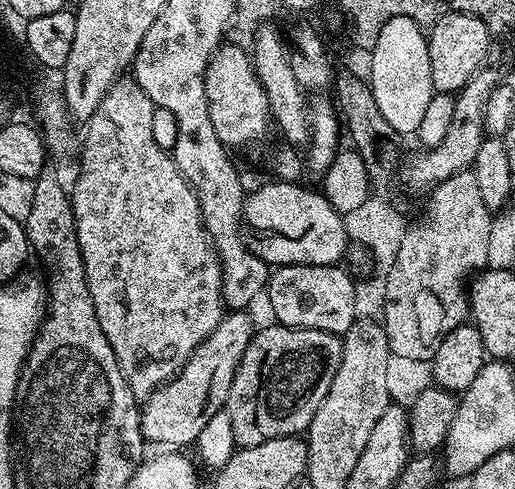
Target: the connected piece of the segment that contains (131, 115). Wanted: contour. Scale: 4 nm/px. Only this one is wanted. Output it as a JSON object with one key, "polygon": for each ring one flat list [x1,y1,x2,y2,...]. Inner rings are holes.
{"polygon":[[132,78,118,79,99,102,99,110,91,114,84,125,85,145,81,148,81,173,77,176,73,188,71,184,71,199,73,202,73,225,77,231,79,250,85,267,85,281,91,294,91,302,95,306,95,318,99,318,99,326,103,326,103,334,107,334,107,342,111,342,111,350,115,350,115,358,123,370,123,378,127,378,127,386,138,398,147,398,156,388,161,388,180,372,181,367,189,361,191,354,208,336,215,326,227,315,227,305,221,297,221,260,209,240,205,223,201,217,201,207,197,201,197,193,179,174,179,166,175,166,172,155,155,142,151,130,151,114,154,110,153,99,150,98,137,81]]}

